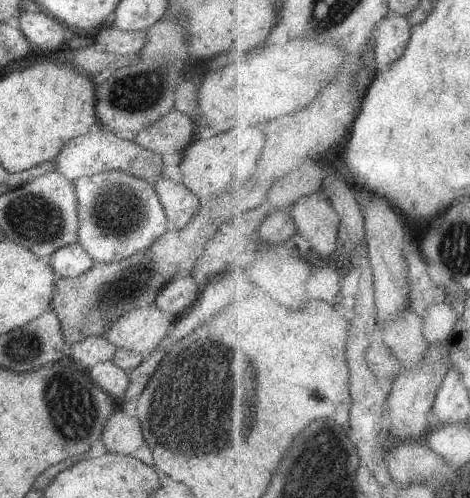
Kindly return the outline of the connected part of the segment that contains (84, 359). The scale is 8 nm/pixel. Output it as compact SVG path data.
M90 336L67 348L67 354L75 362L89 369L101 362L111 362L116 354L116 349L117 347L103 336Z

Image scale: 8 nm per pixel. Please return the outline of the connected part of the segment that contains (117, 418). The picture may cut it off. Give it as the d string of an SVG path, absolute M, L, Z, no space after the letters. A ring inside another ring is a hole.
M114 411L104 424L102 444L108 453L132 454L145 444L140 421L123 411Z

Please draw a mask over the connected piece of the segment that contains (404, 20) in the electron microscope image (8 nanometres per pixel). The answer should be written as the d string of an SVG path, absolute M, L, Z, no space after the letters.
M397 12L391 13L379 24L376 36L376 57L379 72L392 68L408 50L412 42L414 25L409 17Z

